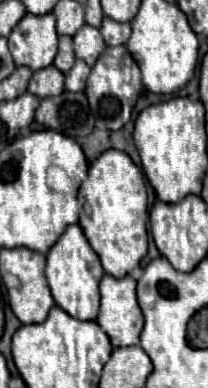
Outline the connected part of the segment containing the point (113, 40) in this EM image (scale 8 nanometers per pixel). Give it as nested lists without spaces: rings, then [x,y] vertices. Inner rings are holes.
[[[104,16],[100,32],[106,40],[108,46],[118,46],[118,44],[126,44],[130,38],[130,24],[128,22],[116,22],[108,16]]]

